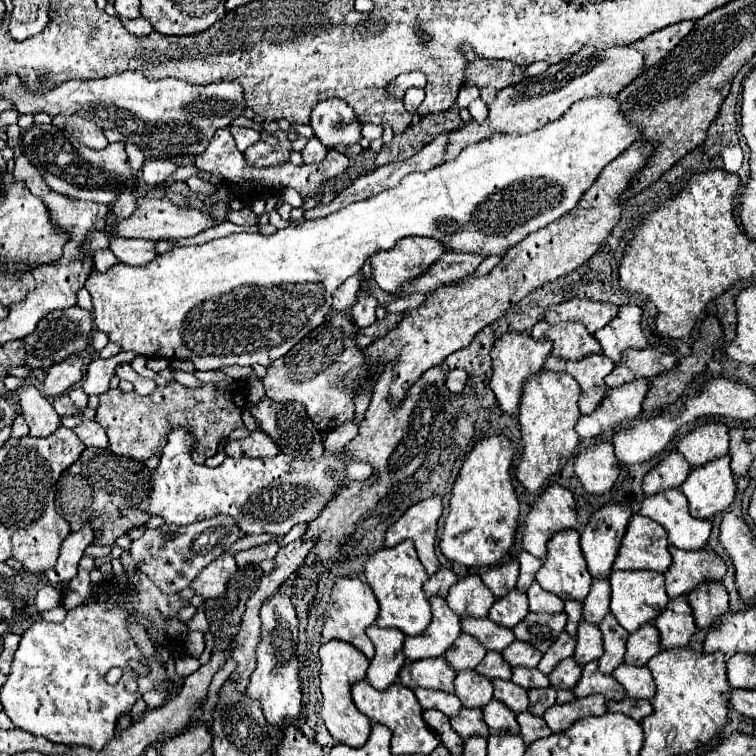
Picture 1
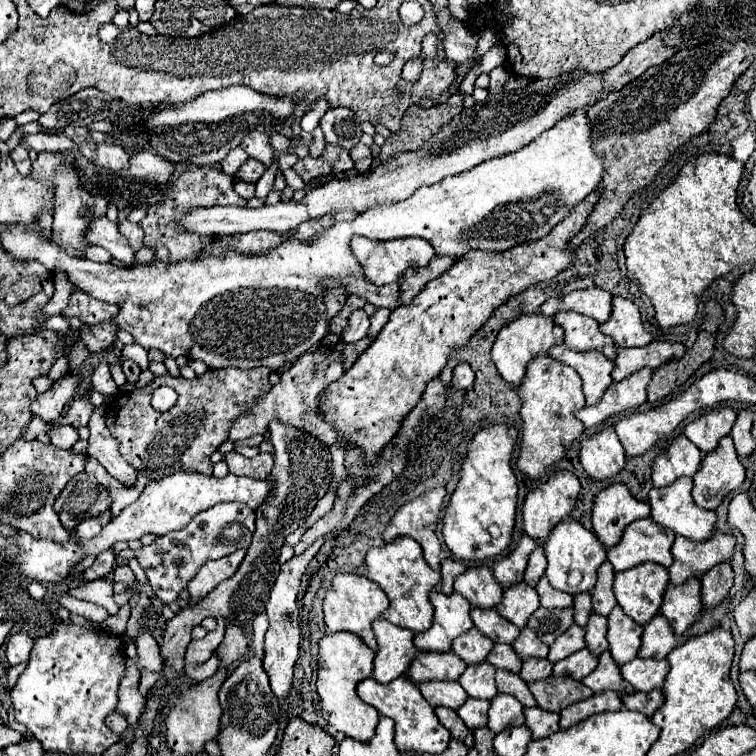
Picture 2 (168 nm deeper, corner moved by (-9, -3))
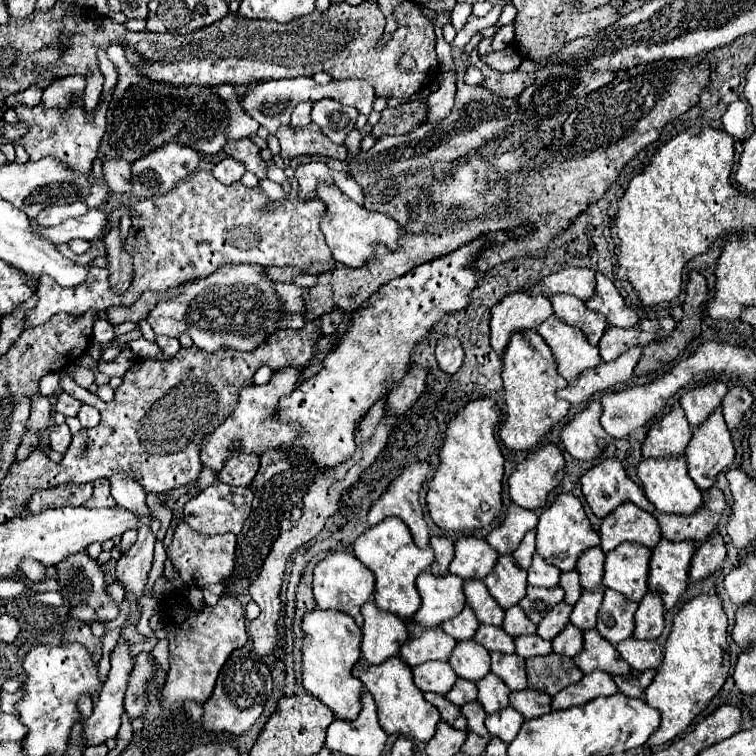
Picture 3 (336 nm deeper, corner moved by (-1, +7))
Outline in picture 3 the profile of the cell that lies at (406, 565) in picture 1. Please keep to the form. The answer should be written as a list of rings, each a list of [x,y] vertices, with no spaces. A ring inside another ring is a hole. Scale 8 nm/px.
[[[387,518],[367,528],[353,542],[353,550],[355,550],[355,556],[375,574],[375,592],[373,592],[375,606],[379,610],[393,612],[403,620],[411,618],[421,606],[421,596],[417,592],[415,578],[433,562],[433,552],[429,550],[429,546],[427,548],[415,546],[405,522],[399,518]]]

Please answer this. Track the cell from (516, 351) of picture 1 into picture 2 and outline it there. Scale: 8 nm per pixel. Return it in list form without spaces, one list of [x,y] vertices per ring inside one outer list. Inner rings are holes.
[[[525,314],[525,316],[519,316],[517,320],[513,320],[511,324],[507,324],[495,344],[493,344],[493,350],[491,350],[491,358],[499,370],[499,374],[503,376],[505,382],[509,382],[513,388],[519,388],[521,386],[521,380],[527,372],[527,364],[535,358],[535,356],[545,356],[549,354],[549,350],[555,346],[555,344],[563,344],[563,328],[561,326],[555,326],[551,318],[545,318],[543,314]]]

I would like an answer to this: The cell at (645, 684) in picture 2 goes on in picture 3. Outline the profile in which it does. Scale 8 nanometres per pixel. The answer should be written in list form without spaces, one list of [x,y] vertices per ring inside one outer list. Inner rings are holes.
[[[627,638],[619,642],[617,646],[621,658],[633,668],[633,670],[649,670],[649,668],[659,668],[663,652],[657,644],[657,640],[637,640],[637,638]]]

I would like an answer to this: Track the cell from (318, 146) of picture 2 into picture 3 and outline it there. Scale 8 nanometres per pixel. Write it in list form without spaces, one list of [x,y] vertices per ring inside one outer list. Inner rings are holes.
[[[301,102],[295,106],[293,114],[291,114],[291,124],[293,126],[305,126],[311,122],[311,102]]]

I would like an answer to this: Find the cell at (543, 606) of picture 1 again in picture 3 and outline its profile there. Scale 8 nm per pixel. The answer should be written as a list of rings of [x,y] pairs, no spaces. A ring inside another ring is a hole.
[[[535,554],[529,574],[527,574],[527,584],[553,588],[559,584],[559,576],[561,576],[561,570],[555,570],[555,566],[543,562],[543,558],[539,558],[539,554]]]

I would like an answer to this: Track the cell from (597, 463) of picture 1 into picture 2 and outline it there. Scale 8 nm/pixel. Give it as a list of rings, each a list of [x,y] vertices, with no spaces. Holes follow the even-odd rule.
[[[611,426],[585,438],[579,458],[585,472],[595,480],[613,480],[625,468],[625,448]]]

